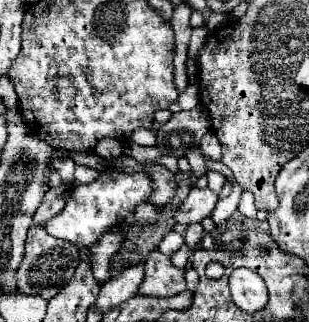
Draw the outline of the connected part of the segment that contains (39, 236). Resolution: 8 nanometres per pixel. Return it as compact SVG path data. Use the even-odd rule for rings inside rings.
M32 224L28 228L24 260L16 270L18 292L32 294L32 296L42 296L42 298L50 300L74 276L74 270L76 270L78 264L80 264L80 252L74 244L70 244L68 240L60 240L60 238L50 236L44 230L44 226L40 226L40 224Z

